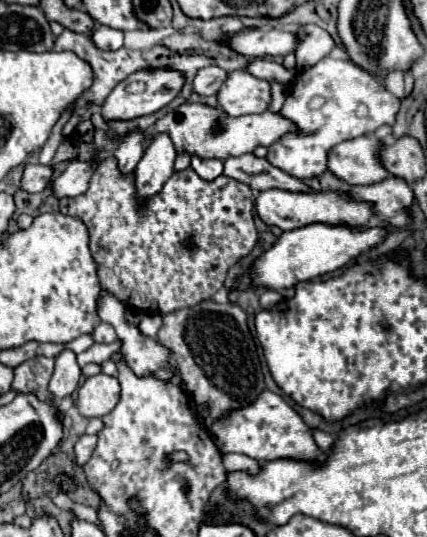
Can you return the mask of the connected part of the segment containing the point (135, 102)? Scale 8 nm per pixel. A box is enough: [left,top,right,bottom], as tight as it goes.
[102,66,184,120]

